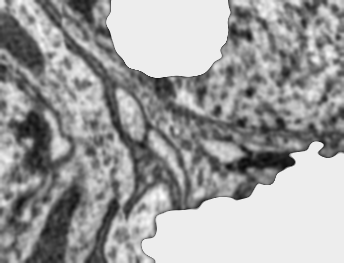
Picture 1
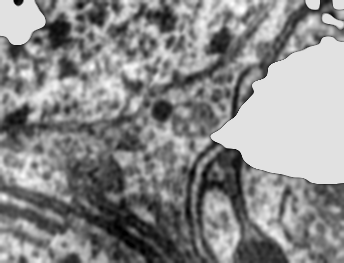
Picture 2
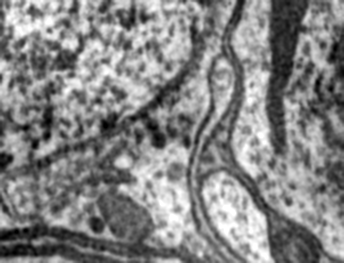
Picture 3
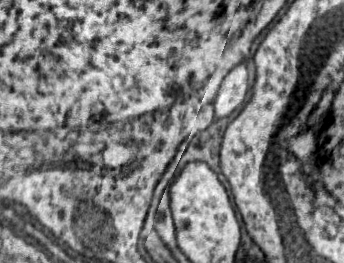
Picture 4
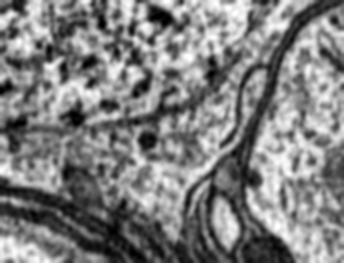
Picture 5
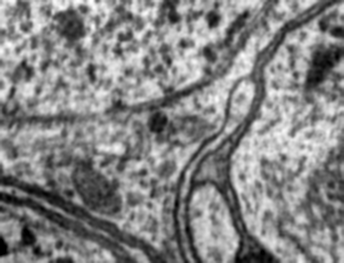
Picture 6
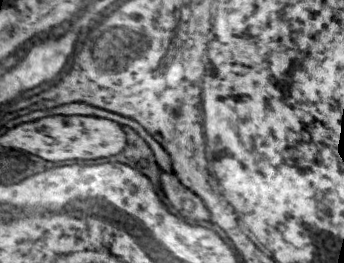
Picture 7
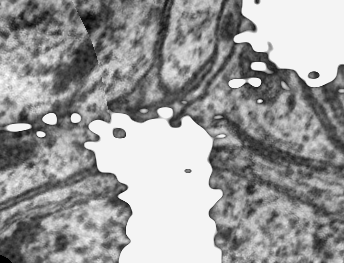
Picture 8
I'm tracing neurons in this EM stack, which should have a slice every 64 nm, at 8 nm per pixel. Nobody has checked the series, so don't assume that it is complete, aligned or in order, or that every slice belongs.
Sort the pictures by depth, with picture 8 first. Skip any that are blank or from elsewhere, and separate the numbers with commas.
8, 1, 4, 7, 3, 6, 2, 5

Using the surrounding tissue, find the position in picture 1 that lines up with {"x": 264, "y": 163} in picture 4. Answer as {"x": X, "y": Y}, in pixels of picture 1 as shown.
{"x": 83, "y": 169}

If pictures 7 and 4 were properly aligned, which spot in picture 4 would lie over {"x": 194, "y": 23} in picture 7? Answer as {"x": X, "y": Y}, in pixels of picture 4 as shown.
{"x": 54, "y": 147}

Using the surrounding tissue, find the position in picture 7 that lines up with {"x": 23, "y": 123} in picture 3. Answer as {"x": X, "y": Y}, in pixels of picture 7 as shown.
{"x": 257, "y": 15}

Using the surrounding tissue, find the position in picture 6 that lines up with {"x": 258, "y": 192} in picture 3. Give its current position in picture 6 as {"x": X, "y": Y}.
{"x": 237, "y": 213}

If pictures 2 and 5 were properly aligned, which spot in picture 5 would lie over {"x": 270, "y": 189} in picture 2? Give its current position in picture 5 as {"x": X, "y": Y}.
{"x": 270, "y": 186}

